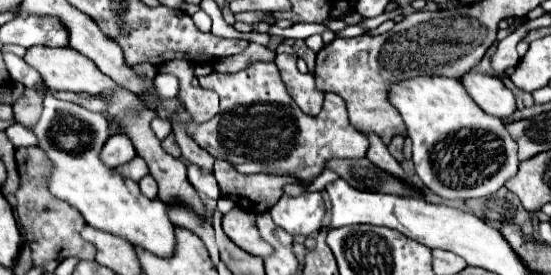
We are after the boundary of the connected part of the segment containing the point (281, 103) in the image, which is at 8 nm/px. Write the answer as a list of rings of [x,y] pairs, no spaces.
[[[255,62],[247,70],[235,74],[211,72],[198,78],[202,88],[215,90],[221,100],[221,112],[205,122],[191,124],[181,104],[165,100],[159,106],[159,116],[165,120],[181,120],[189,126],[189,134],[215,158],[227,160],[237,172],[253,174],[285,174],[301,182],[315,180],[329,158],[363,158],[369,142],[359,130],[355,130],[347,118],[345,100],[339,94],[325,94],[323,108],[317,116],[307,116],[297,108],[289,96],[275,62]]]

